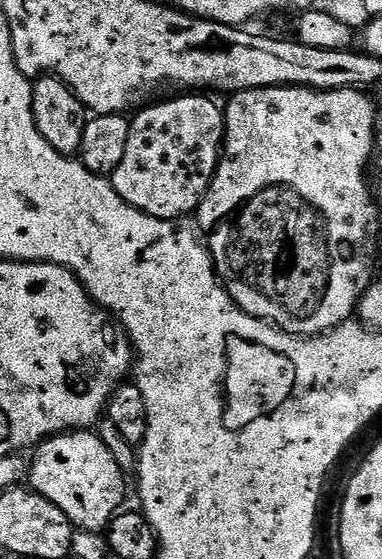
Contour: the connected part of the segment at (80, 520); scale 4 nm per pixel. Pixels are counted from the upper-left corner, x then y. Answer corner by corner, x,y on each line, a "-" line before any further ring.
93,431
60,433
42,441
36,446
36,453
37,458
32,458
29,466
28,488
55,503
78,530
86,529
89,533
108,530
113,518
122,512
127,475
115,463
100,435

